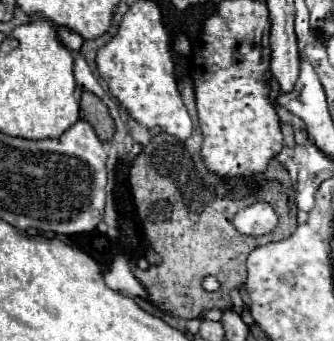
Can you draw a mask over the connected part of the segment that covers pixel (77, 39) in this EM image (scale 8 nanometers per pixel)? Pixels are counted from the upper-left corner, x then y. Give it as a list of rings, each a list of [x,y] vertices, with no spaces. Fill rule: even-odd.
[[[58,27],[58,37],[70,51],[80,51],[80,47],[84,45],[84,37],[76,31],[70,31],[68,27]]]

